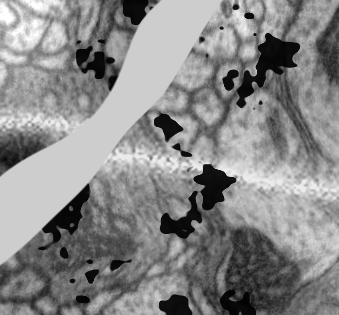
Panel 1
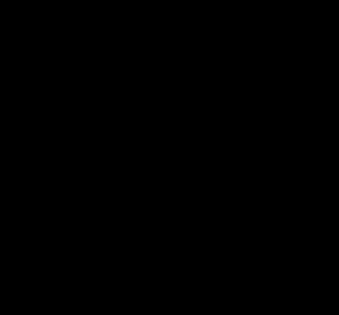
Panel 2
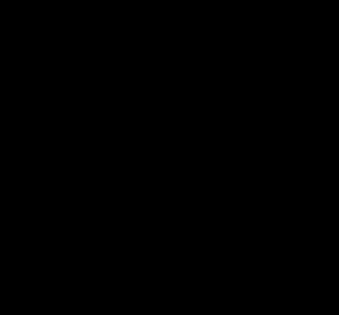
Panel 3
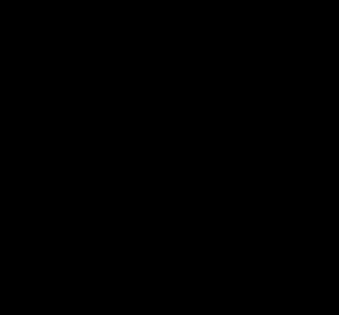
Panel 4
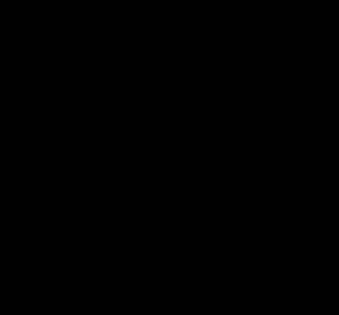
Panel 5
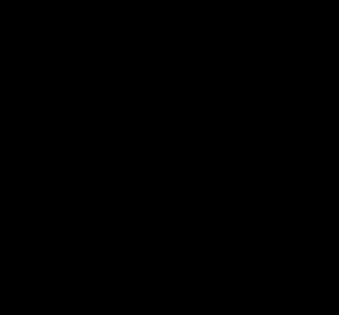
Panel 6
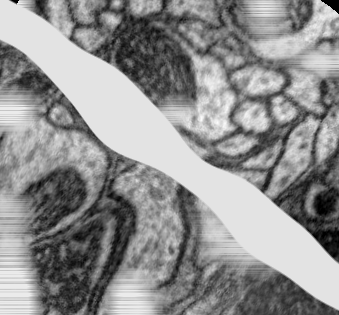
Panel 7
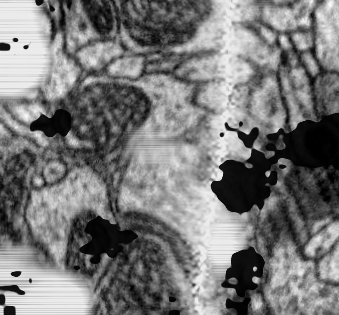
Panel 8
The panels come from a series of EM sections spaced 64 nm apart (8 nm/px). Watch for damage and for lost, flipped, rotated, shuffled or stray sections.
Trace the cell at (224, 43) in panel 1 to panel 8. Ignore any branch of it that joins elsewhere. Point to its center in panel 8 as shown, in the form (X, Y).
(93, 58)

